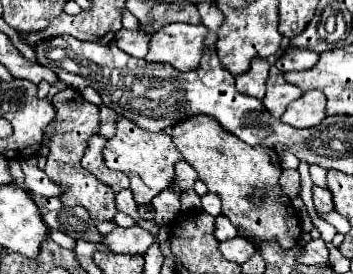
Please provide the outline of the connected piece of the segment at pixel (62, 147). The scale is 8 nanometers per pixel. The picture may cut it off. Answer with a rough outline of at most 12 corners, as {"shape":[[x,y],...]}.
{"shape":[[79,90],[53,96],[45,174],[85,206],[93,220],[113,220],[115,192],[81,166],[99,132],[99,106]]}

